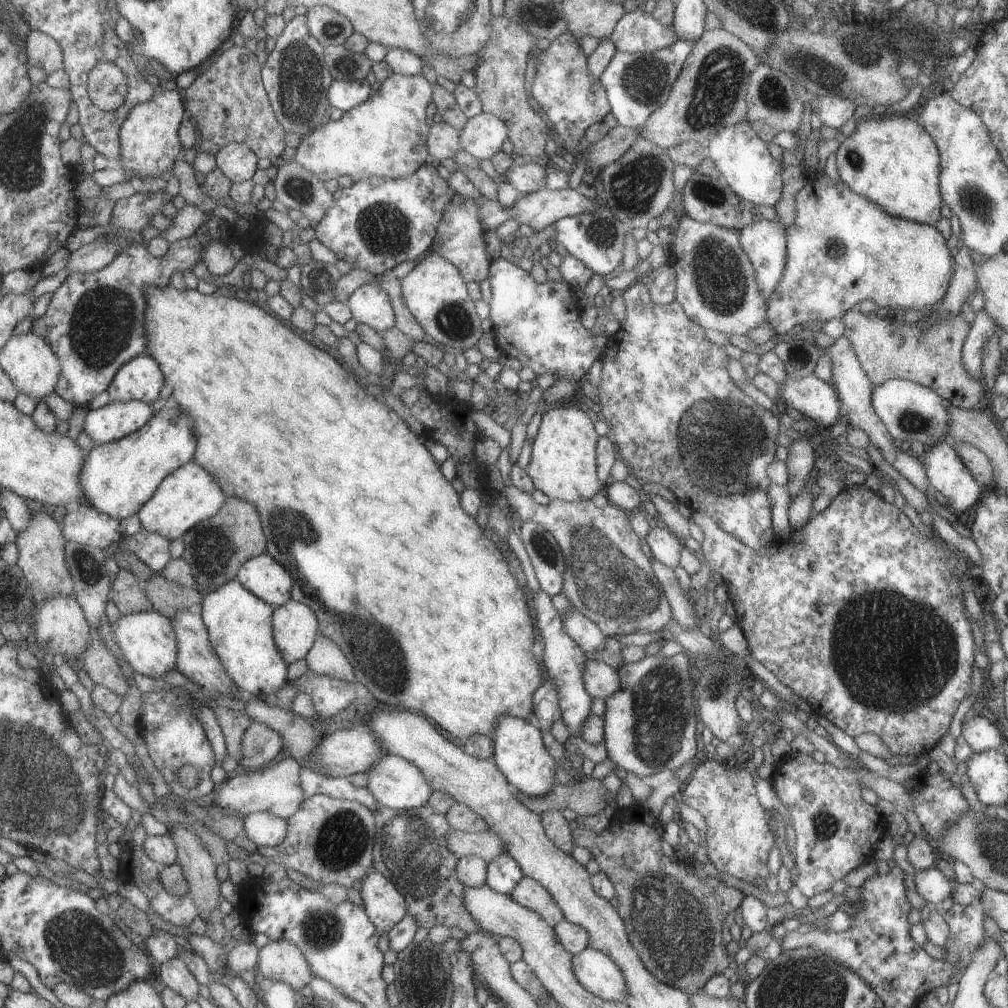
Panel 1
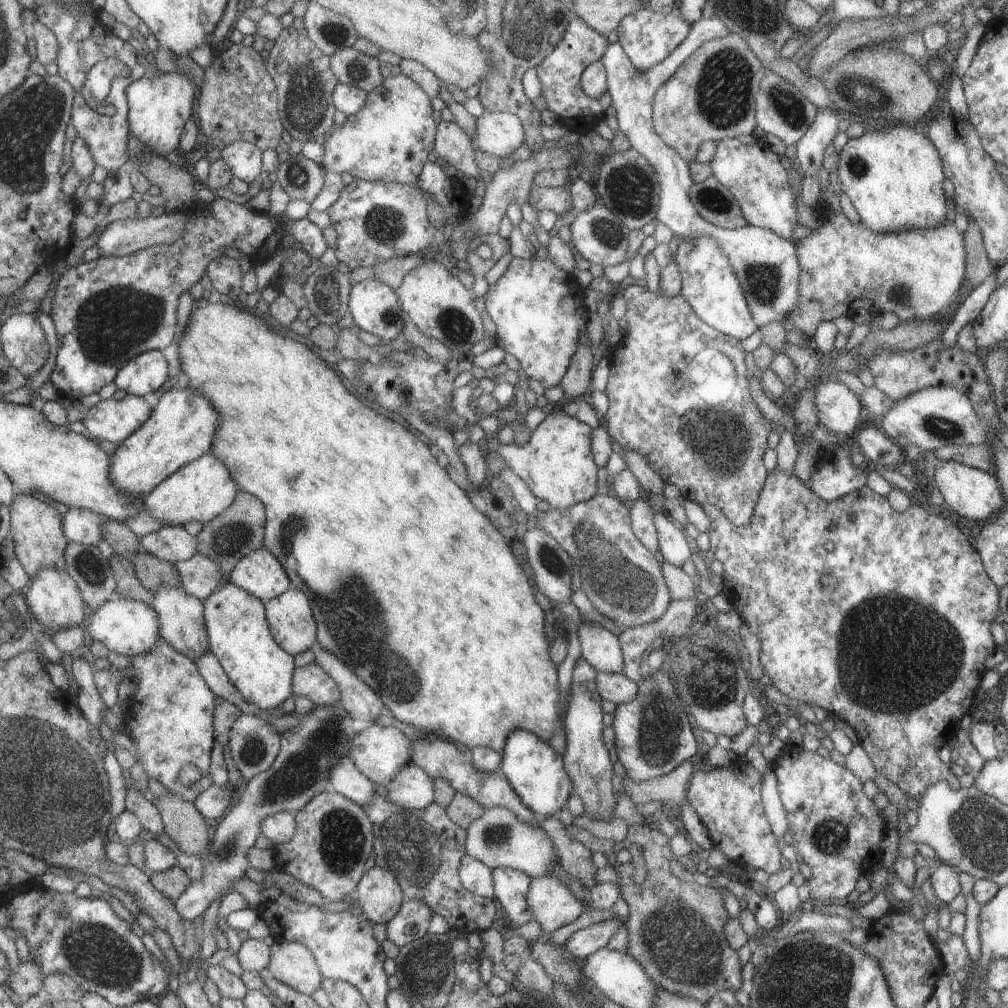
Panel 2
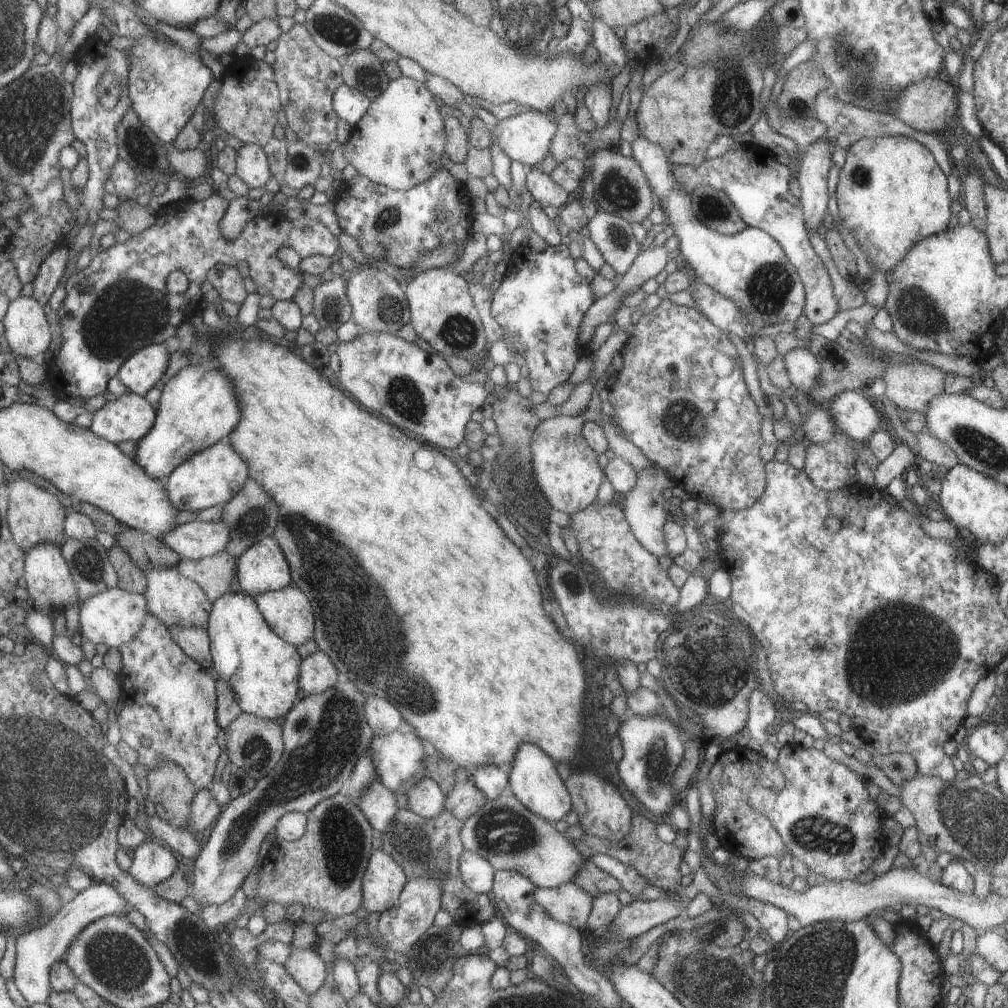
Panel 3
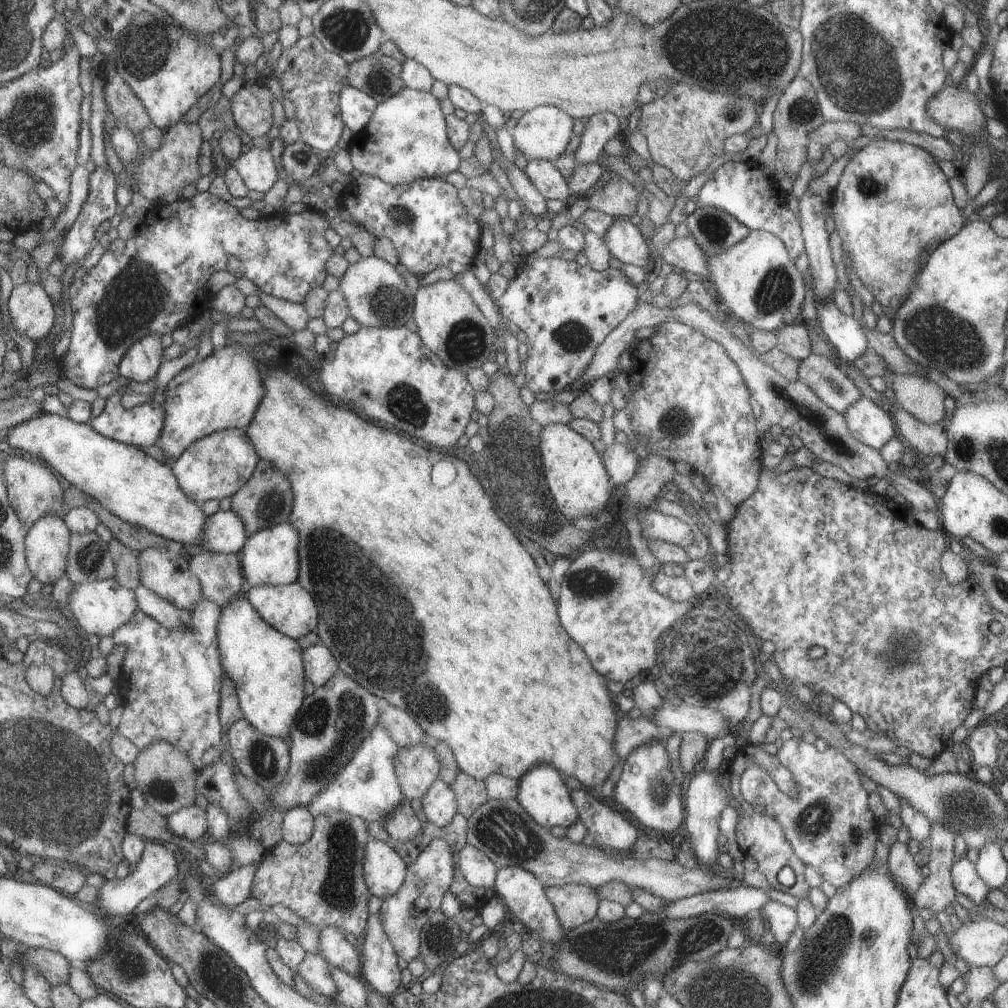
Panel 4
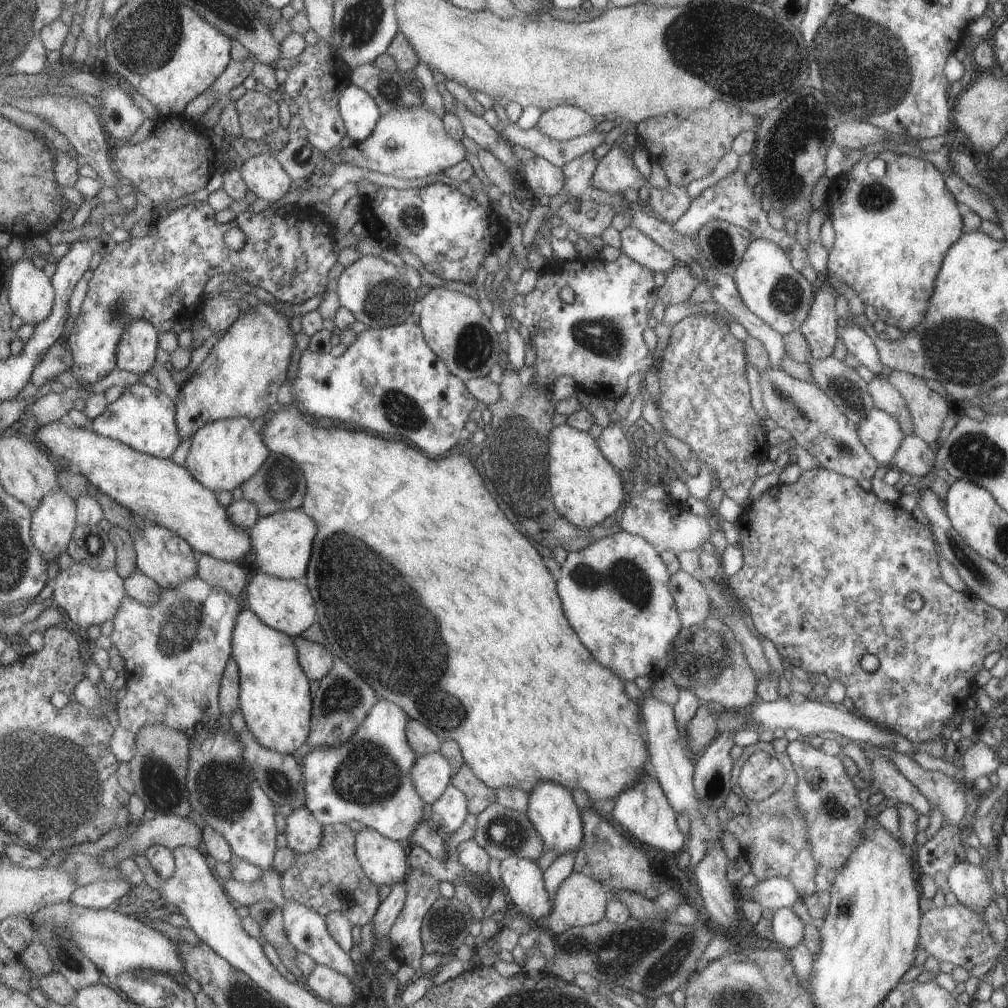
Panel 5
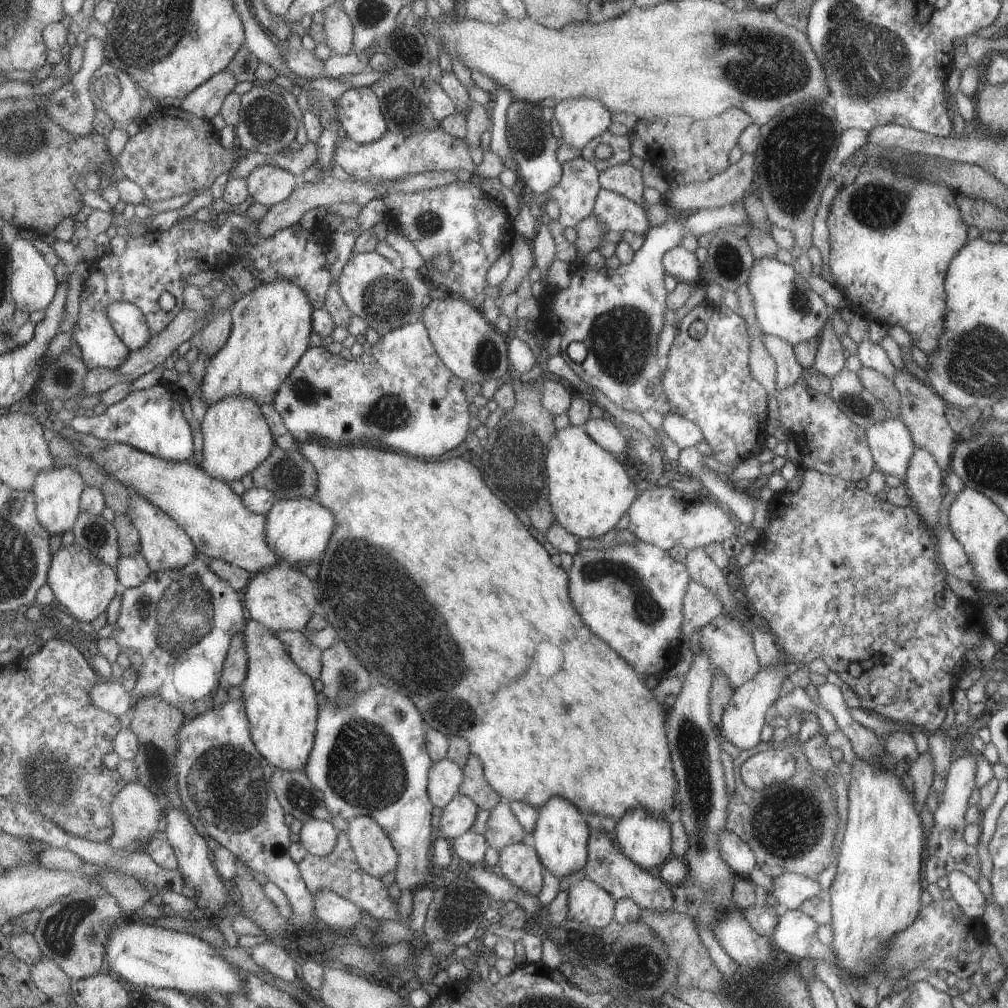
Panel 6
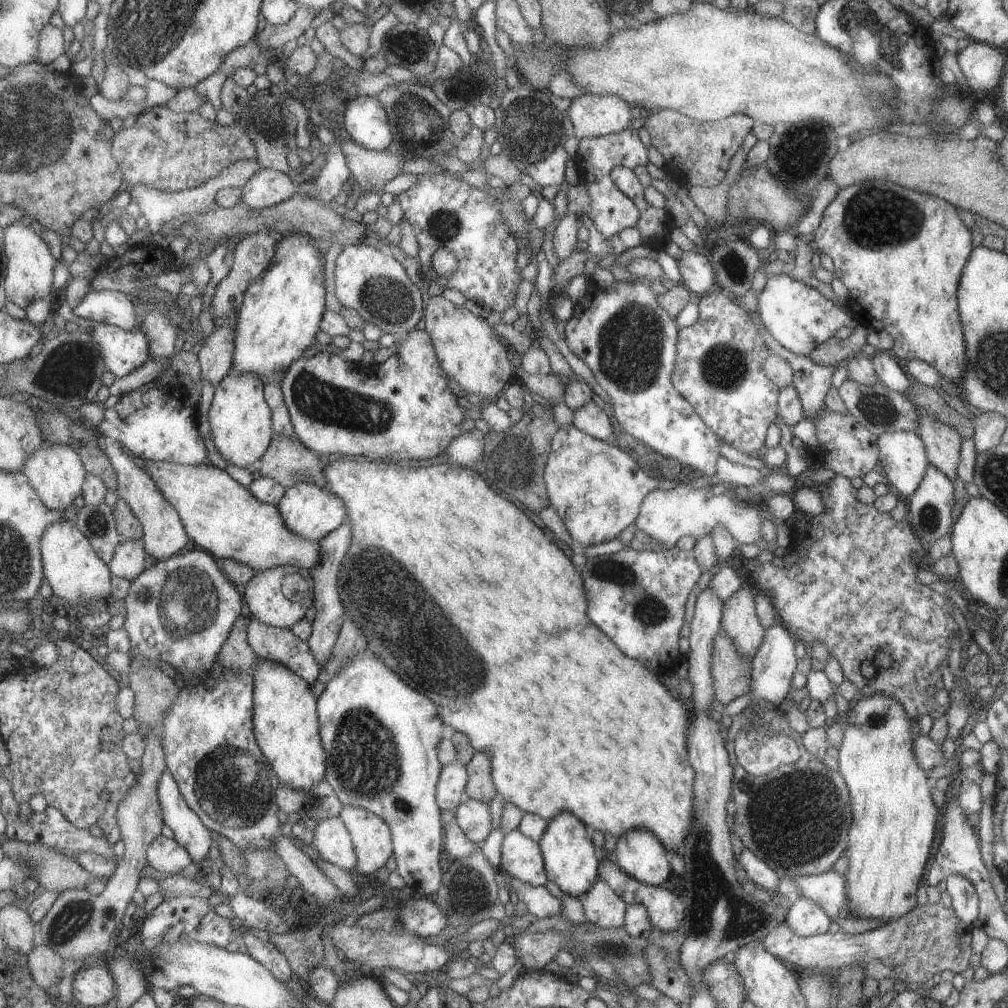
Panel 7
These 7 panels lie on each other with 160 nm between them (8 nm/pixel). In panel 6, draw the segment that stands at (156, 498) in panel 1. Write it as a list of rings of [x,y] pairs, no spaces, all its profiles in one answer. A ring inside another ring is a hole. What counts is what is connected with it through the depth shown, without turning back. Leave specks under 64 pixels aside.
[[[241,394],[225,396],[219,402],[209,404],[200,425],[201,435],[203,436],[203,450],[201,450],[199,468],[205,470],[205,474],[215,478],[215,480],[223,480],[223,482],[227,483],[240,480],[243,475],[251,473],[269,456],[269,452],[274,444],[273,436],[270,434],[265,418],[261,416],[259,406],[251,398],[241,396]]]

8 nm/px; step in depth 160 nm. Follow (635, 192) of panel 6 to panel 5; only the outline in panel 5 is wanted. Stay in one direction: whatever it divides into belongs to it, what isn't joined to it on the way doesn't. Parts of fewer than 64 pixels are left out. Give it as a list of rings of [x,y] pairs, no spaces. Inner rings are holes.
[[[619,144],[612,146],[597,162],[590,176],[589,190],[621,194],[627,188],[638,189],[646,180],[633,166],[631,159],[623,156]]]

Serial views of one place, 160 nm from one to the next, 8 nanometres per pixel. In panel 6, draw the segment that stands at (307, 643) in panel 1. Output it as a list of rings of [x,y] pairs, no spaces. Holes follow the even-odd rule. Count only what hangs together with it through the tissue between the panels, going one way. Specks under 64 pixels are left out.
[[[282,562],[252,575],[244,589],[243,598],[250,619],[270,631],[301,630],[309,622],[317,602],[315,584],[301,571]]]

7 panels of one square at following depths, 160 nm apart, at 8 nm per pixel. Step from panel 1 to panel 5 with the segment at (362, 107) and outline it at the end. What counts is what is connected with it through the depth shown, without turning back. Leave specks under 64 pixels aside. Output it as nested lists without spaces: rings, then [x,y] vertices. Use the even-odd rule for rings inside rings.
[[[423,104],[410,107],[393,108],[387,114],[380,114],[371,134],[361,142],[353,142],[344,149],[337,149],[336,152],[341,162],[347,166],[353,165],[359,168],[367,168],[373,172],[391,175],[397,178],[422,178],[428,174],[441,174],[445,169],[451,168],[464,158],[465,149],[460,141],[451,138],[442,125],[441,115],[427,110]]]

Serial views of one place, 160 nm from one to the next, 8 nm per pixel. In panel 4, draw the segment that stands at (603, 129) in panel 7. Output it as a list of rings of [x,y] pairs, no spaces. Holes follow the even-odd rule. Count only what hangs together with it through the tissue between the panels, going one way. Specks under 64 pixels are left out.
[[[537,105],[532,109],[525,111],[522,116],[516,120],[516,124],[507,129],[512,136],[513,146],[523,155],[526,161],[546,160],[554,162],[558,156],[565,150],[569,138],[573,135],[572,118],[562,110],[551,105]]]

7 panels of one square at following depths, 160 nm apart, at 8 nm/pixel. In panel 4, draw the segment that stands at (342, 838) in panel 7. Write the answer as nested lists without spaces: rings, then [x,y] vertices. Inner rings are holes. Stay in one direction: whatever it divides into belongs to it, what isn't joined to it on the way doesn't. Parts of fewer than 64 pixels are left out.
[[[302,806],[284,812],[280,826],[282,840],[290,845],[305,842],[313,830],[313,816]]]

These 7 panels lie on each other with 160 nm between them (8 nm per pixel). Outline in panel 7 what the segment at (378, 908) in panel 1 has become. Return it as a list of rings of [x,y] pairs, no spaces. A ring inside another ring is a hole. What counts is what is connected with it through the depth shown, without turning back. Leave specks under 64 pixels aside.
[[[350,806],[342,807],[339,817],[352,840],[351,844],[356,856],[354,868],[363,875],[370,875],[383,867],[387,858],[392,855],[392,838],[387,824],[365,809]]]

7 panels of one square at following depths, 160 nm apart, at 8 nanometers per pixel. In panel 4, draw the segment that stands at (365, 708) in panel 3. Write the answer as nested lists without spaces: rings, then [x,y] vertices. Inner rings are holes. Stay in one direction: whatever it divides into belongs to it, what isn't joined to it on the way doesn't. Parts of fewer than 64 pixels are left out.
[[[388,705],[378,714],[377,722],[383,727],[398,747],[425,741],[421,727],[404,711]]]

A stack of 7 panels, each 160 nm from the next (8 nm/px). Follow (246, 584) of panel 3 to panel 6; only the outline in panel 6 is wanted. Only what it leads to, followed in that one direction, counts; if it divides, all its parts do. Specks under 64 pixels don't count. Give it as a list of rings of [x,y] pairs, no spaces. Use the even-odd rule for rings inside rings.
[[[315,498],[277,500],[265,516],[265,544],[284,564],[299,570],[303,564],[317,562],[327,547],[333,530],[333,514]]]

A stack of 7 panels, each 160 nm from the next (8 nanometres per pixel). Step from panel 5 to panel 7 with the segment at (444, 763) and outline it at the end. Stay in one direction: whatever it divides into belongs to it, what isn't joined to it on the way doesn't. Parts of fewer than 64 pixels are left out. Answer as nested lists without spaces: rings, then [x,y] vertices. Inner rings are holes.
[[[456,760],[441,767],[434,796],[439,810],[453,812],[458,804],[467,800],[464,794],[467,777],[466,768]]]

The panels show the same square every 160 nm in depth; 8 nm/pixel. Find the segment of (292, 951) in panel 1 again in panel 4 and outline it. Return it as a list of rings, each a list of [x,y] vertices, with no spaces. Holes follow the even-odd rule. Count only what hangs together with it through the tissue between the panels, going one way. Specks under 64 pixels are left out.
[[[305,953],[295,970],[314,991],[330,998],[335,996],[336,986],[330,975],[330,966],[317,953]]]

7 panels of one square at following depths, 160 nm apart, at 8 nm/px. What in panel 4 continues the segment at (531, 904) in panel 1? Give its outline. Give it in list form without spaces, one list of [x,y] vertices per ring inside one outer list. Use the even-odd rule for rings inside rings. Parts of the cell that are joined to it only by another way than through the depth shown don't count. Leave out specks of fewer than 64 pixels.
[[[569,883],[560,887],[545,887],[544,893],[565,931],[596,916],[598,898],[590,886]]]

